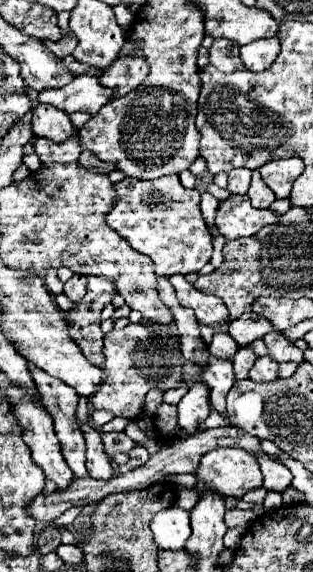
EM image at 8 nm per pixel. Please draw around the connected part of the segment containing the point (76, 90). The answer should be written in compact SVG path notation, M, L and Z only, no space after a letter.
M75 76L67 86L55 90L41 90L37 94L37 102L53 104L55 108L73 114L73 112L89 112L97 114L101 106L107 104L111 96L109 88L99 84L97 76Z

